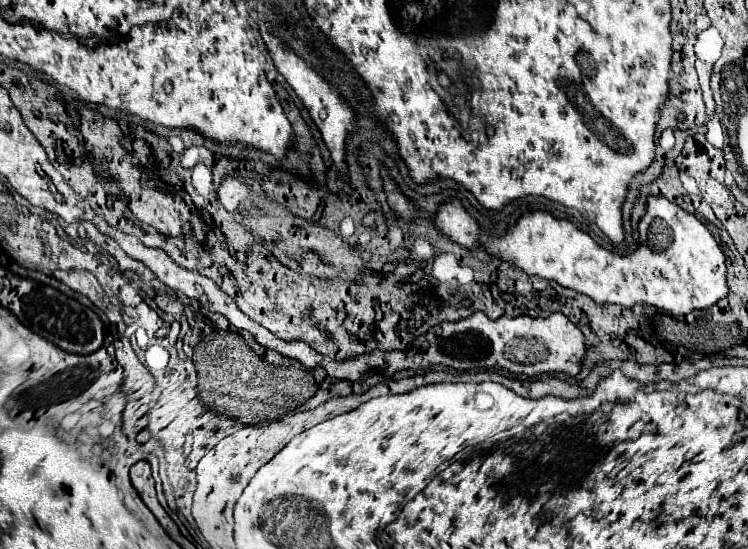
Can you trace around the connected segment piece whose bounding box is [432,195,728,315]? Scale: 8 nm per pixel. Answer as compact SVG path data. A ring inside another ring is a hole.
M650 195L646 199L644 215L638 221L640 243L630 255L600 249L600 245L574 223L546 211L526 211L502 235L490 235L468 215L460 199L448 199L438 205L432 223L442 235L464 249L484 249L488 255L510 263L528 275L538 275L556 281L562 287L586 293L600 305L614 303L632 307L636 303L646 303L670 315L686 315L692 309L712 307L728 293L726 257L712 233L692 213L660 195Z

